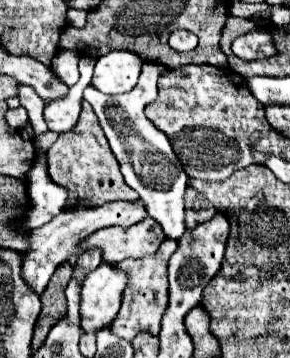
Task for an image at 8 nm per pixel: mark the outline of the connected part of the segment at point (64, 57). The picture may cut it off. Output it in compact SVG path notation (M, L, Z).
M59 50L52 59L51 68L69 87L79 79L80 54L72 50Z

